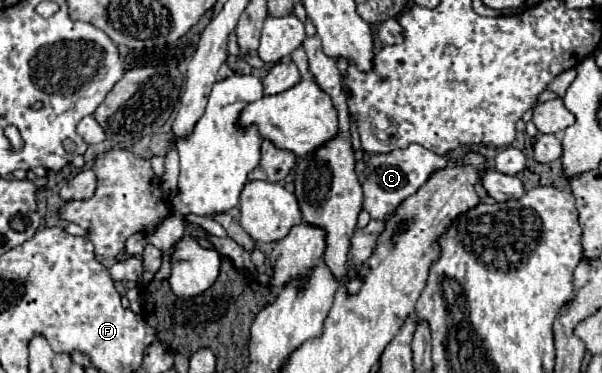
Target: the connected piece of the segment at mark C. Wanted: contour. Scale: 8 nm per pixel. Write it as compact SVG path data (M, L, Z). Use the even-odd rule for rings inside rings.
M409 145L407 149L397 149L393 153L385 155L371 155L367 165L367 179L363 183L363 207L369 211L371 219L383 219L389 211L395 211L399 203L403 203L407 197L411 197L425 181L439 169L447 167L447 159L421 147L421 145Z

